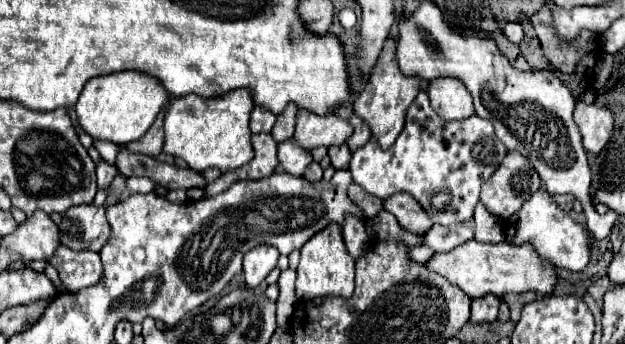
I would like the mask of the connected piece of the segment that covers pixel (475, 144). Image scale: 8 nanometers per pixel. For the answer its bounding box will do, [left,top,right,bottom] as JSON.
[350,90,506,226]

